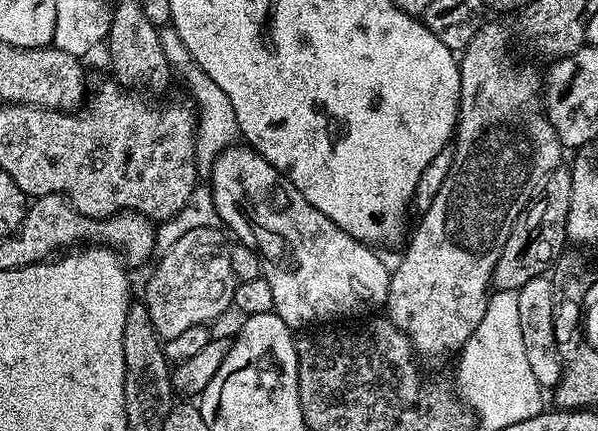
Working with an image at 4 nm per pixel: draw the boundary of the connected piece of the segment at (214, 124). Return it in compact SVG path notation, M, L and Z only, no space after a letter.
M172 27L163 28L160 32L160 43L164 47L164 55L168 59L171 70L182 76L186 89L190 92L189 100L192 102L198 119L198 130L194 133L194 146L196 147L196 159L198 160L198 172L208 175L214 170L214 160L219 153L231 148L239 140L240 134L236 123L236 111L232 111L232 99L204 75L204 71L188 55L188 47L184 47L184 39L180 39L178 32Z

